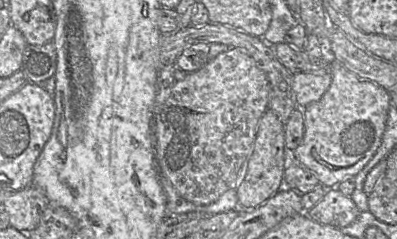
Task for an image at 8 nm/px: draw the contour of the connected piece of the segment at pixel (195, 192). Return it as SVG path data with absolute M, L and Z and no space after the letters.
M238 48L219 53L199 70L176 81L169 96L162 103L155 101L152 110L153 150L159 174L166 176L179 195L197 208L214 203L230 189L235 190L252 155L259 120L269 109L270 91L266 73Z

